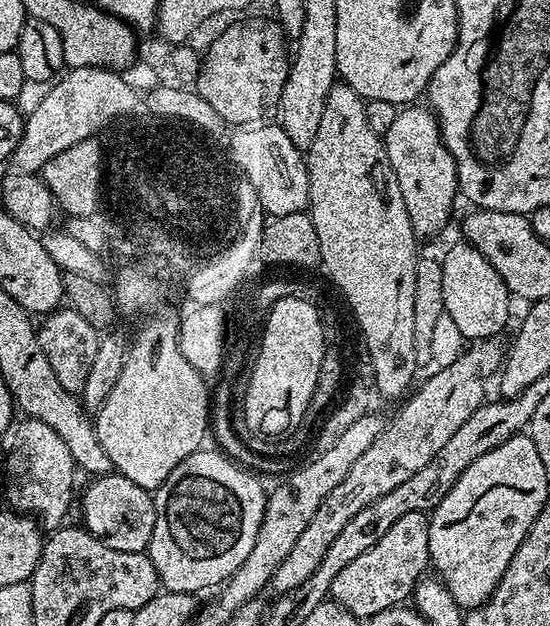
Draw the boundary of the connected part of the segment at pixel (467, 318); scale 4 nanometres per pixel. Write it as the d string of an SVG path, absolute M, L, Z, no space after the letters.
M460 243L446 251L440 258L443 267L443 303L445 317L459 332L469 339L493 339L505 329L509 321L509 288L499 279L499 271L474 245Z

